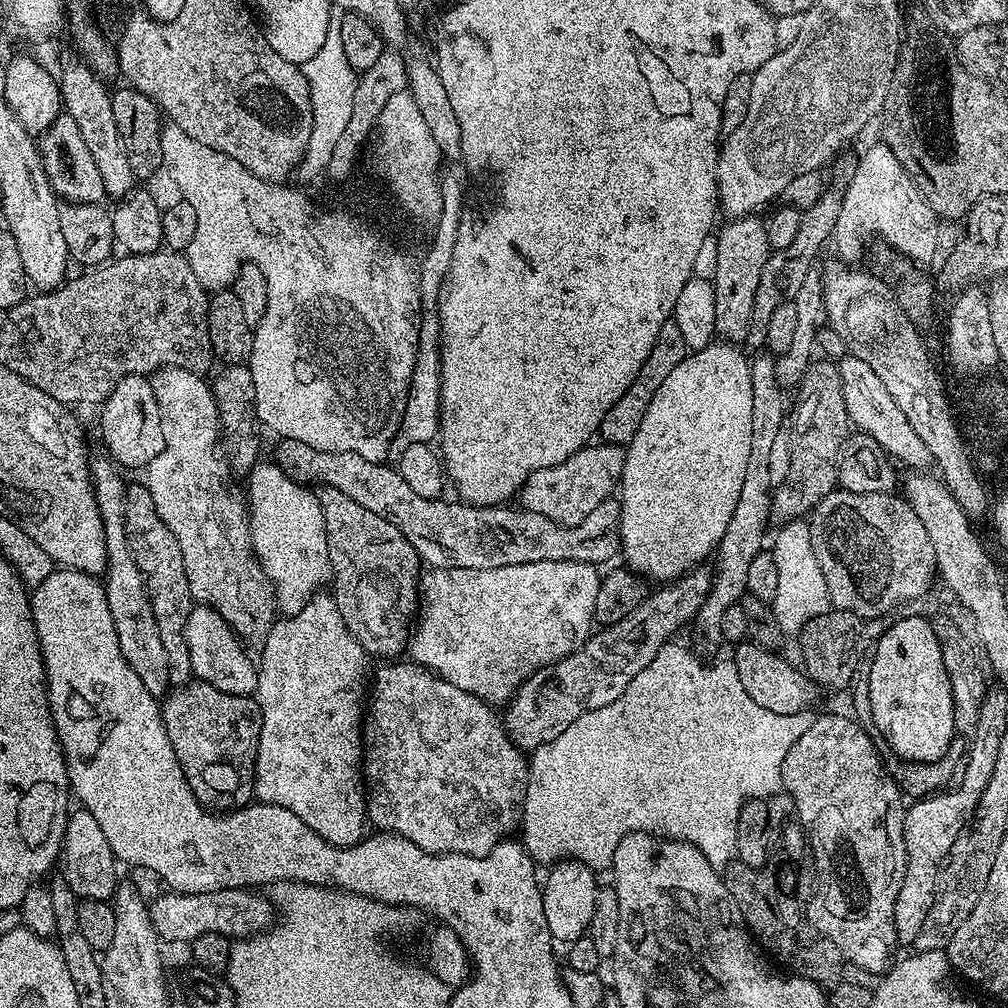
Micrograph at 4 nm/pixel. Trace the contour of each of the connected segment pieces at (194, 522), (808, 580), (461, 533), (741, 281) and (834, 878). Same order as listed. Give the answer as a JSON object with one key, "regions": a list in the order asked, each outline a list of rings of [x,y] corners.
{"regions":[[[[161,368],[151,377],[164,449],[147,466],[146,486],[158,516],[178,538],[193,601],[213,608],[237,637],[259,641],[277,619],[276,593],[252,553],[248,501],[228,473],[220,449],[222,429],[215,394],[204,379],[201,373],[185,368]]],[[[790,520],[779,529],[770,551],[778,566],[778,594],[770,601],[774,618],[785,637],[795,637],[818,614],[826,614],[832,608],[832,599],[826,590],[826,578],[818,558],[814,558],[814,542],[810,542],[808,520]]],[[[280,438],[275,442],[277,443],[276,456],[274,456],[275,463],[283,468],[284,473],[286,473],[291,480],[296,481],[296,483],[301,486],[323,486],[326,488],[333,488],[334,490],[342,490],[342,494],[346,494],[346,498],[358,502],[358,506],[366,506],[366,510],[371,510],[372,513],[378,514],[378,518],[386,518],[386,522],[390,522],[390,526],[396,526],[406,538],[406,542],[410,542],[410,546],[414,546],[414,550],[420,555],[421,561],[423,561],[429,569],[465,568],[466,570],[494,570],[498,566],[518,566],[519,564],[525,564],[526,562],[562,562],[563,560],[604,566],[609,562],[612,562],[607,562],[607,560],[612,560],[615,556],[617,559],[618,553],[620,552],[620,502],[619,499],[616,498],[611,498],[602,502],[602,504],[595,507],[595,509],[591,511],[582,522],[570,526],[560,524],[558,521],[552,521],[550,518],[544,517],[542,514],[525,511],[524,508],[520,506],[515,506],[515,508],[508,508],[512,506],[475,506],[467,502],[447,504],[447,502],[444,501],[444,498],[430,499],[428,497],[422,497],[413,491],[413,487],[406,482],[406,479],[404,479],[400,471],[397,471],[397,469],[392,466],[387,468],[387,463],[374,460],[363,460],[361,456],[354,454],[353,452],[323,452],[317,448],[311,448],[305,444],[299,444],[297,440],[285,440]]],[[[749,214],[727,221],[728,225],[715,237],[718,246],[718,266],[712,275],[714,294],[714,322],[716,336],[721,341],[743,345],[754,309],[754,294],[758,290],[758,278],[762,278],[762,266],[770,255],[764,220]]],[[[817,715],[816,728],[806,731],[798,742],[790,746],[790,754],[786,754],[784,765],[784,780],[790,789],[790,798],[795,798],[796,804],[800,804],[800,816],[804,816],[804,824],[808,824],[808,832],[812,832],[813,844],[816,844],[816,854],[814,858],[820,860],[820,876],[814,880],[814,887],[811,889],[811,916],[816,916],[816,924],[844,948],[844,952],[849,952],[854,957],[854,965],[857,969],[865,968],[868,972],[883,973],[883,963],[888,956],[890,949],[897,947],[896,931],[894,930],[894,902],[898,902],[898,890],[902,890],[902,878],[906,874],[907,858],[906,844],[900,844],[900,807],[906,802],[900,791],[900,785],[892,781],[892,775],[884,769],[884,763],[880,757],[880,752],[874,746],[871,736],[866,734],[866,730],[861,724],[856,723],[851,715],[848,716],[823,716]]]]}

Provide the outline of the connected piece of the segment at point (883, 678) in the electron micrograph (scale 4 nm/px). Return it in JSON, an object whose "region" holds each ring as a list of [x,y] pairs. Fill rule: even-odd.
{"region":[[[908,616],[892,624],[874,644],[876,653],[870,669],[870,714],[878,730],[905,762],[933,764],[957,739],[954,722],[954,702],[951,696],[950,678],[943,661],[943,646],[935,632],[931,619]]]}

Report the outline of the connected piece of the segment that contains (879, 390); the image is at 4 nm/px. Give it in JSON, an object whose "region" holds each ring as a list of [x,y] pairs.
{"region":[[[845,355],[845,359],[837,365],[837,372],[842,386],[843,400],[846,402],[848,419],[851,425],[863,435],[874,438],[876,444],[888,453],[902,460],[911,471],[928,472],[935,467],[934,458],[927,446],[924,445],[908,418],[898,408],[892,395],[875,374],[872,368],[863,360]]]}

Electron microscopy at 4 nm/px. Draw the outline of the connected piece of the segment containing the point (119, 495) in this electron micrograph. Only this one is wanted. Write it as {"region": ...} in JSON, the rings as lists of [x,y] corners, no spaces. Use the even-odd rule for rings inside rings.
{"region":[[[93,459],[92,487],[96,489],[98,510],[102,514],[102,526],[106,538],[106,554],[108,570],[102,577],[104,593],[110,606],[110,618],[114,618],[114,630],[118,634],[118,646],[122,650],[122,658],[134,670],[134,674],[142,680],[142,686],[154,697],[160,698],[169,691],[168,659],[166,649],[162,647],[162,634],[158,634],[158,622],[154,622],[154,610],[148,597],[148,583],[144,581],[142,570],[138,570],[138,562],[130,554],[130,546],[124,529],[124,493],[126,483],[119,476],[117,465],[111,459]]]}

